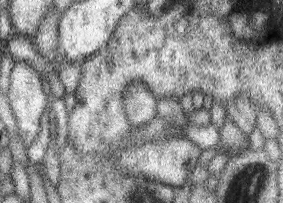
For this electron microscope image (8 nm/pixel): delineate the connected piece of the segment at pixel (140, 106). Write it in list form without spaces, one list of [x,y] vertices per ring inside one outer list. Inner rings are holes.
[[[142,82],[127,83],[123,91],[122,106],[128,123],[140,126],[150,121],[155,115],[156,102],[157,98]]]

